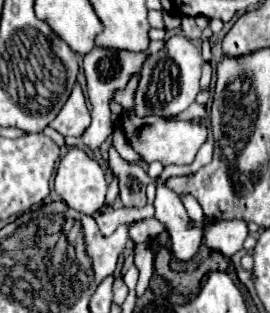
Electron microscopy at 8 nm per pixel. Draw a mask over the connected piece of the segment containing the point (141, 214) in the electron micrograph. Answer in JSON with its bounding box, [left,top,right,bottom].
[96,206,154,236]

